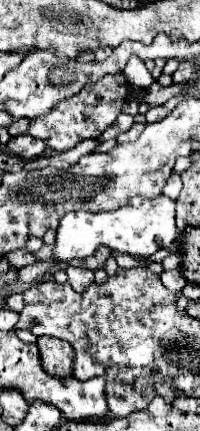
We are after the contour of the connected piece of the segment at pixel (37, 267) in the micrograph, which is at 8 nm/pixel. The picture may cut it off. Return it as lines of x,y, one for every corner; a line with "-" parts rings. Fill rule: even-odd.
158,196
152,200
132,198
128,206
122,206
118,210
110,210
110,212
98,212
98,214
82,212
82,210
68,212
60,220
52,260
36,260
30,266
18,268
18,280
20,280
20,284
36,286
36,284
44,282
46,274
54,266
68,264
74,258
84,260
92,254
96,254
96,250
100,246
108,246
112,252
118,252
118,254
148,258
160,248
170,248
170,244
176,240
176,236
178,236
178,228
174,224
174,200
170,200
166,196

